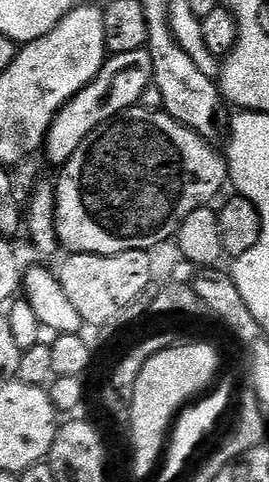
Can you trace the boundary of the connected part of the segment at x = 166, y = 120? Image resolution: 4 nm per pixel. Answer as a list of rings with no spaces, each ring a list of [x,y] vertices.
[[[132,108],[123,111],[116,118],[104,123],[91,132],[82,142],[82,146],[71,156],[68,163],[60,171],[61,179],[56,179],[57,192],[57,240],[66,251],[75,254],[122,254],[132,250],[150,250],[155,244],[170,241],[182,220],[201,206],[209,206],[212,198],[230,181],[229,168],[226,159],[216,150],[212,141],[201,138],[195,131],[181,126],[171,115],[148,108]]]

